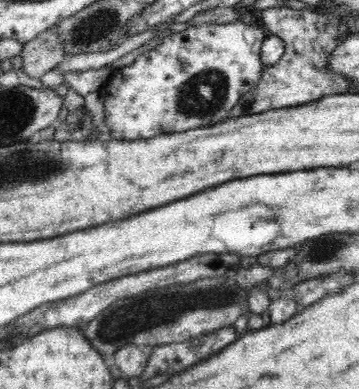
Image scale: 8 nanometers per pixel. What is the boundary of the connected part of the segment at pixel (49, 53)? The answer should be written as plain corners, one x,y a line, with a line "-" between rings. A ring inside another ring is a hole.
53,26
25,43
21,49
21,57
22,71
34,79
40,79
42,75
64,61
67,55
59,40
57,27

